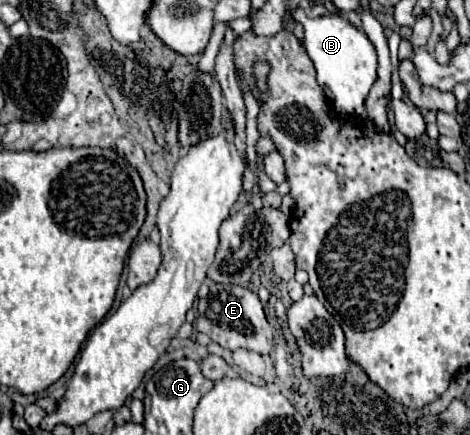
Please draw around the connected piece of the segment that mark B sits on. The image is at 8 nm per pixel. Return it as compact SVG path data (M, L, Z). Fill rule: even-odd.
M343 16L307 18L305 24L305 50L315 64L317 82L323 88L331 109L341 116L361 116L365 98L377 82L377 54L367 36L351 26Z

